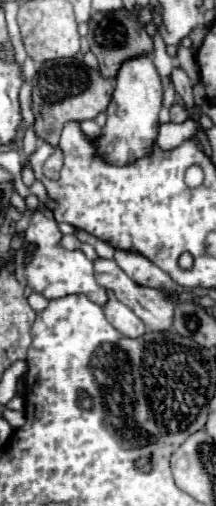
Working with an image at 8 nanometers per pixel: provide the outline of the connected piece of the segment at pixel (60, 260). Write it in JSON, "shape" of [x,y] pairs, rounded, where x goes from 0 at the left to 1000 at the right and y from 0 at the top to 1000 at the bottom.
{"shape":[[[167,419],[139,435],[139,447],[120,455],[120,482],[167,482],[167,502],[148,506],[139,522],[120,530],[102,530],[102,514],[111,514],[111,490],[83,494],[83,510],[74,510],[74,545],[93,553],[93,561],[139,561],[157,577],[204,581],[222,593],[241,589],[287,589],[315,581],[389,581],[417,593],[435,593],[444,601],[491,601],[491,573],[472,565],[454,565],[454,557],[435,553],[435,530],[426,530],[426,514],[407,514],[370,494],[296,494],[278,490],[278,455],[269,443],[231,431],[213,431],[194,419]]]}

